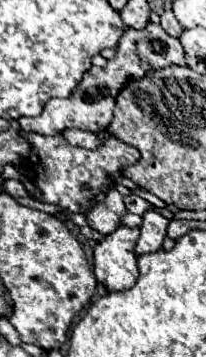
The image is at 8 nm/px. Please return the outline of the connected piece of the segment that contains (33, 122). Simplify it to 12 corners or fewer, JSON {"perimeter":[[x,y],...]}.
{"perimeter":[[159,24],[127,28],[117,56],[91,68],[71,98],[51,98],[25,132],[99,132],[119,90],[169,64],[183,46]]}

